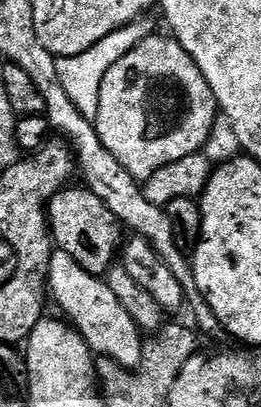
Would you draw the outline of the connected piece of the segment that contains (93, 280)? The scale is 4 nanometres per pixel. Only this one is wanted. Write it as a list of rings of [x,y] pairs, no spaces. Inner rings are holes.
[[[57,251],[49,258],[47,289],[65,311],[72,326],[89,344],[97,357],[109,357],[124,369],[136,369],[141,364],[143,334],[137,324],[123,311],[123,303],[115,299],[111,287],[100,276],[86,271],[71,255]]]

